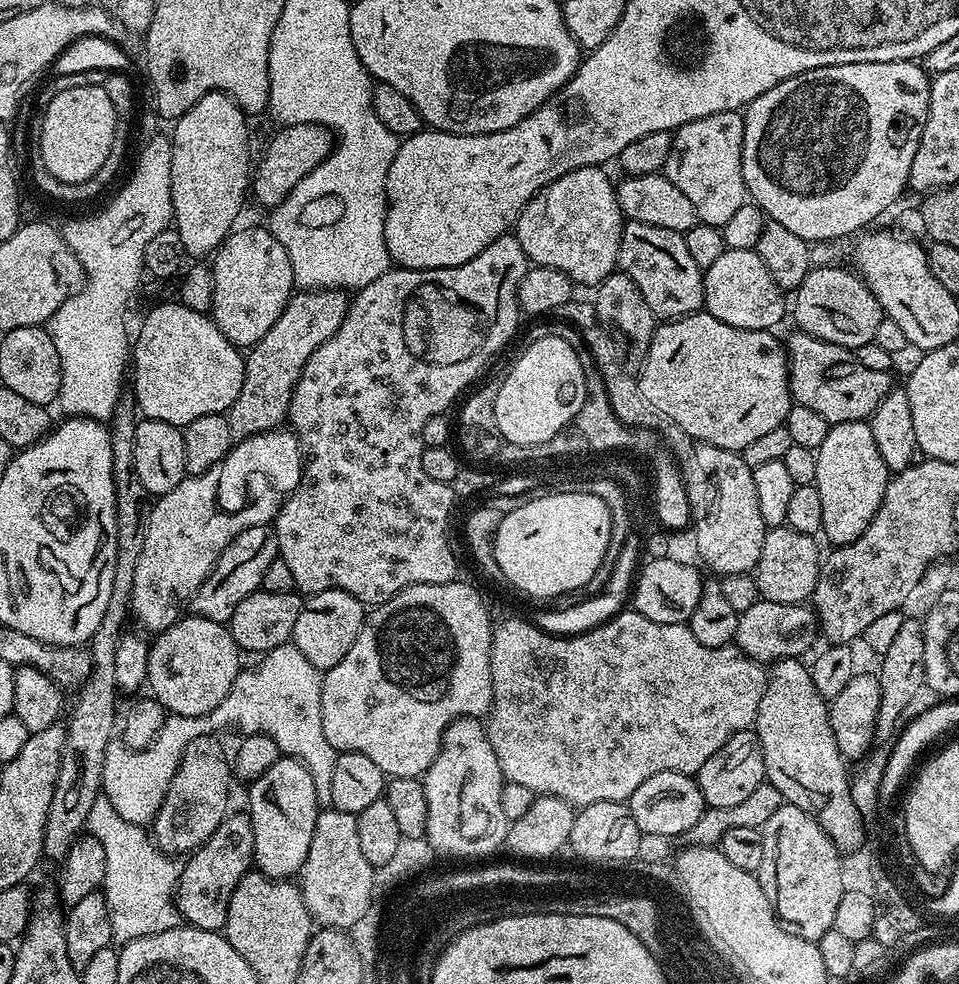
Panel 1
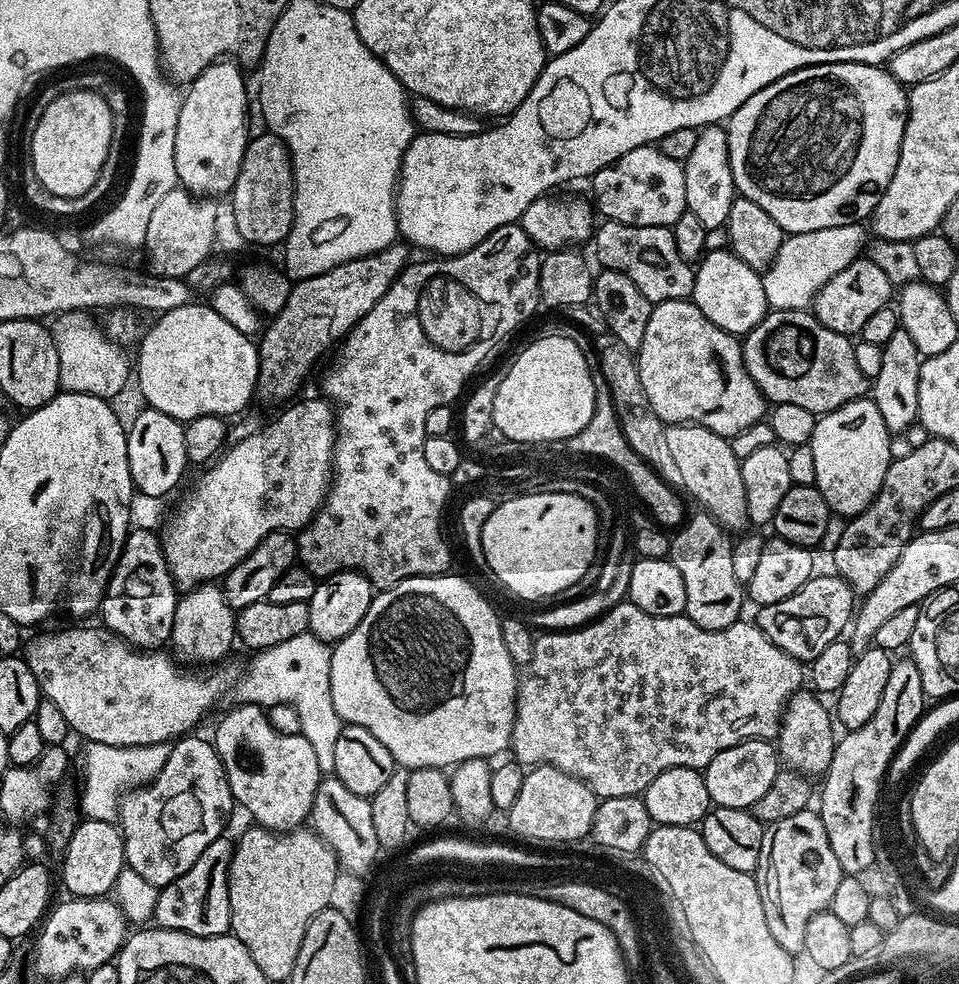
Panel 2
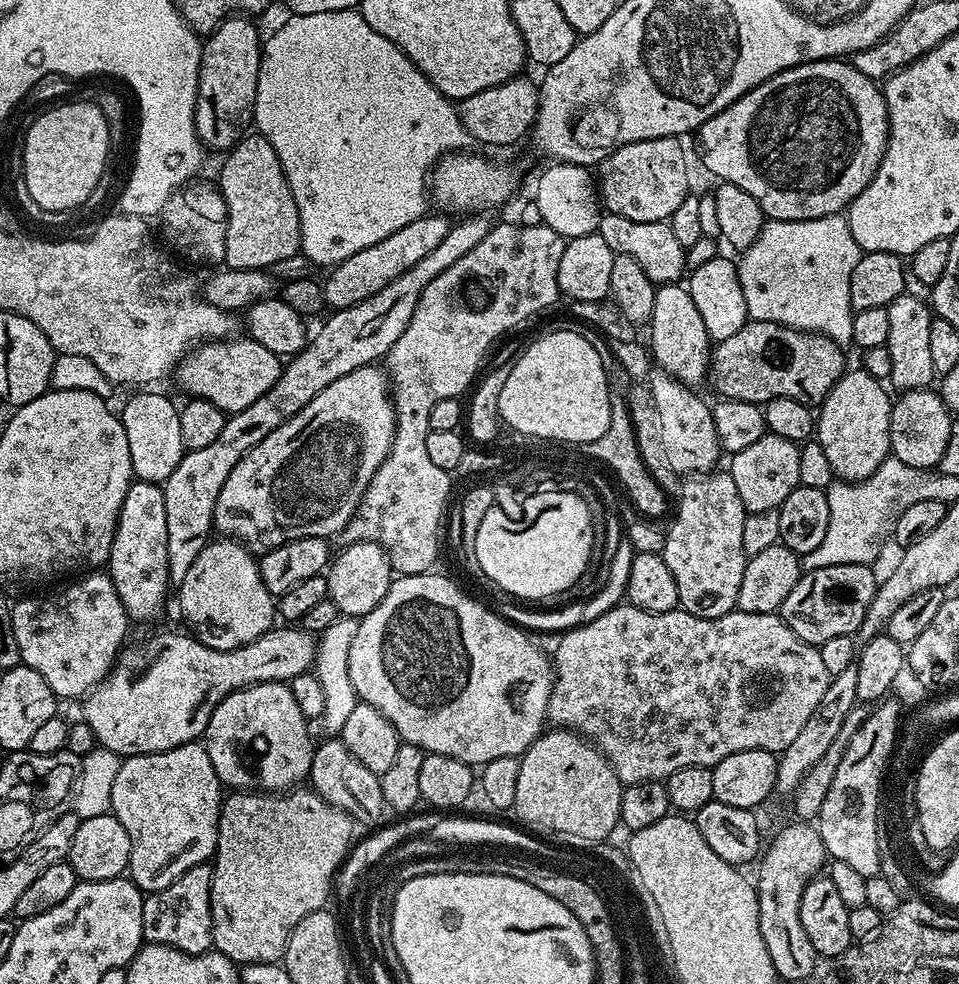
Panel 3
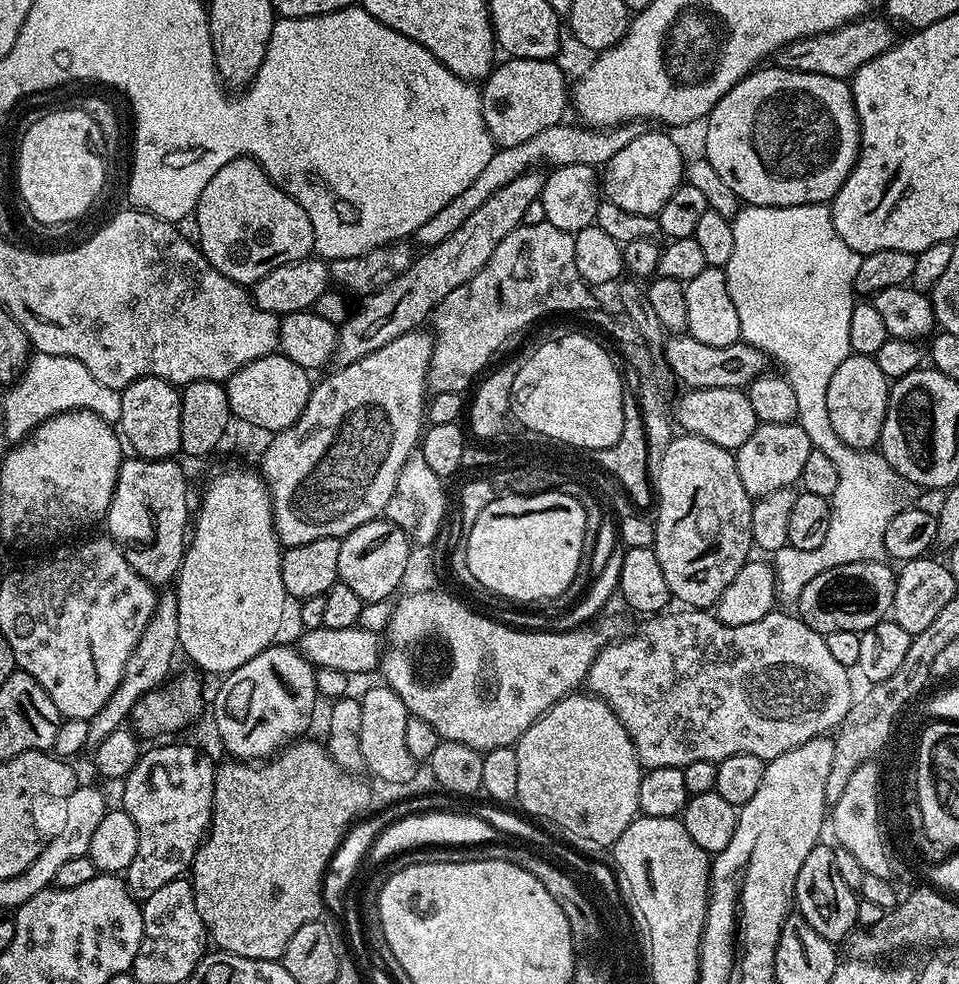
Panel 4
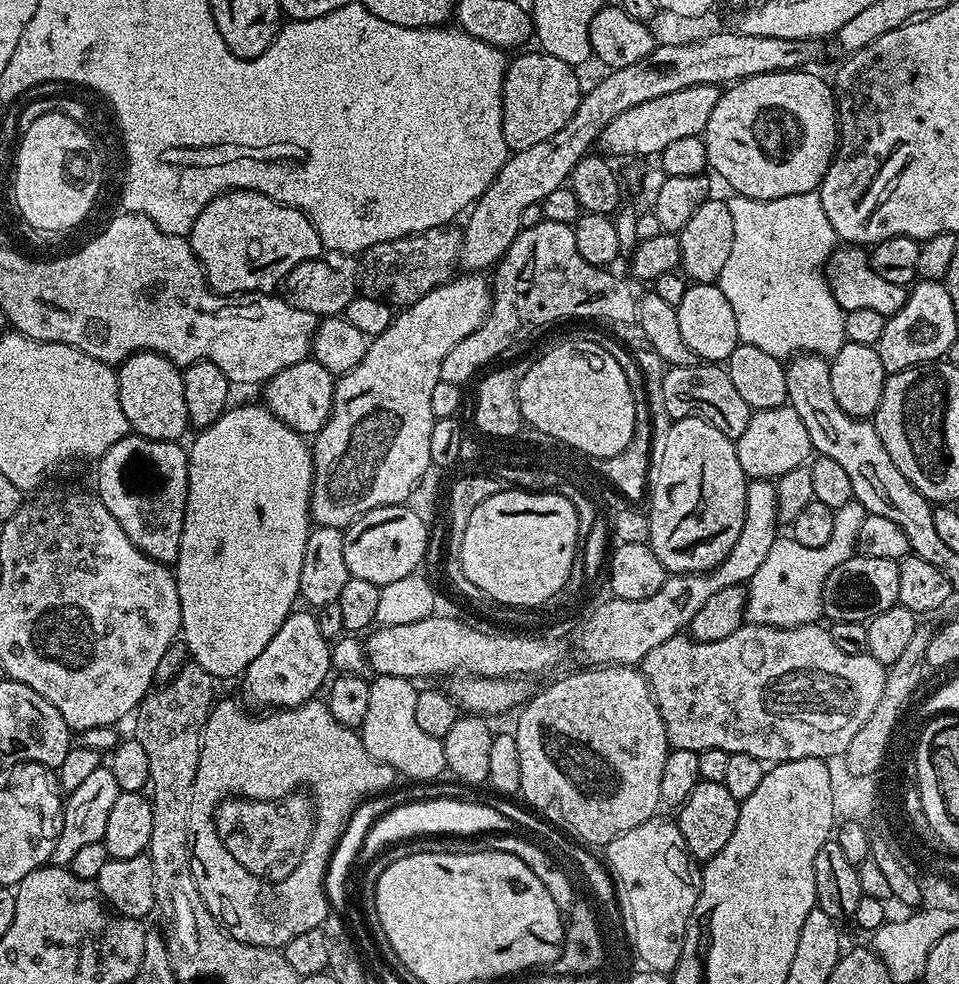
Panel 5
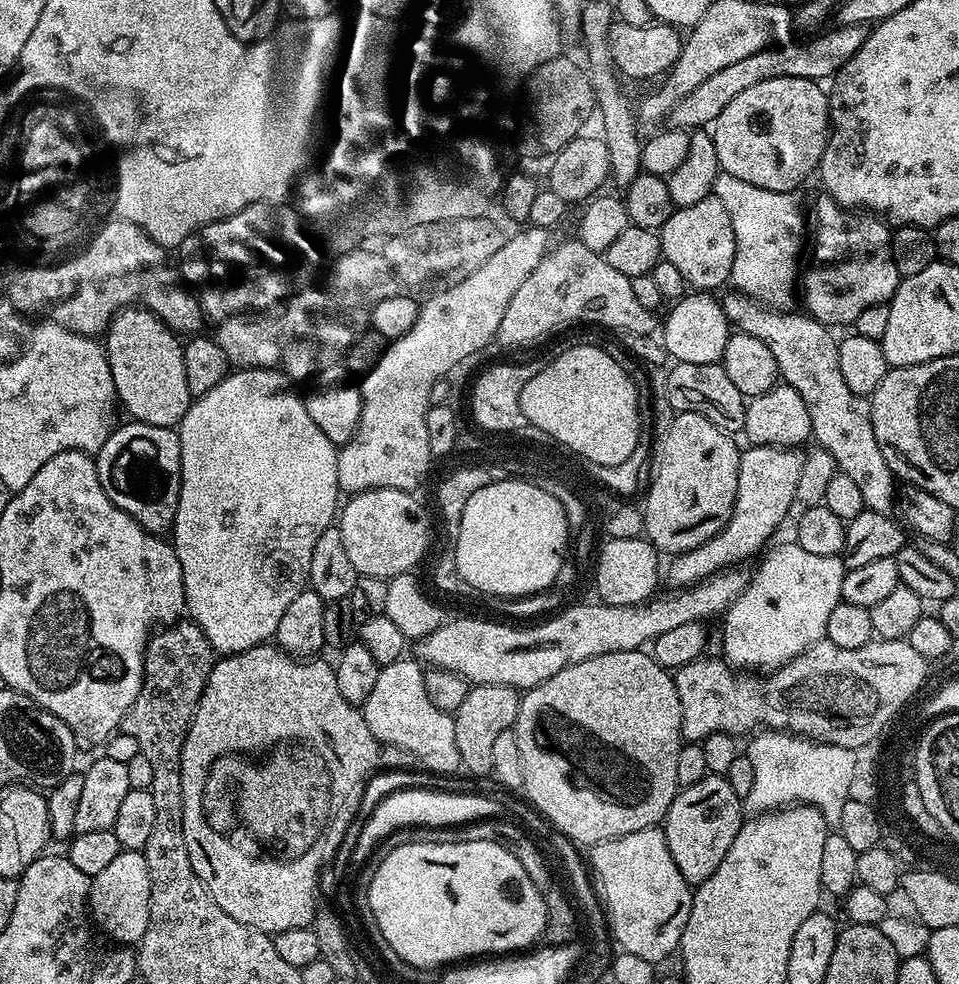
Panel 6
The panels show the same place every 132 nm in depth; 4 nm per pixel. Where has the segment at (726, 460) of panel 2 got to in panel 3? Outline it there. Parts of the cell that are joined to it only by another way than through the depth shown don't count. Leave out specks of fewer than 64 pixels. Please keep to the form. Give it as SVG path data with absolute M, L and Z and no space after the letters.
M653 367L648 376L648 385L654 394L654 406L662 425L662 451L670 466L681 477L711 472L722 457L720 439L714 430L714 418L709 401L704 401L689 385L666 374L661 368Z

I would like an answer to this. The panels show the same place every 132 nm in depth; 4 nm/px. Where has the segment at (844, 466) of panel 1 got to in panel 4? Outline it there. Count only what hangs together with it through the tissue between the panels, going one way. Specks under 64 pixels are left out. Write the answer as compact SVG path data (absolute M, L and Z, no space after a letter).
M850 355L838 370L830 378L830 386L826 386L826 410L830 410L830 426L838 438L851 448L872 450L879 445L882 434L882 422L886 418L886 406L888 405L888 389L890 382L882 370L878 370L878 362L870 356Z

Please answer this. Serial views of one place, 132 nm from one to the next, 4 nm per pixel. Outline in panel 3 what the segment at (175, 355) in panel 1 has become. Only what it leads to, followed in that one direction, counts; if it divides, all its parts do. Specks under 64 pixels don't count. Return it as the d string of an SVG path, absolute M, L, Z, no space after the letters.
M229 338L210 340L197 344L188 355L176 365L174 380L189 397L214 402L225 414L246 410L250 402L258 402L274 382L278 382L282 367L281 357L270 354L266 346L258 346L251 338Z

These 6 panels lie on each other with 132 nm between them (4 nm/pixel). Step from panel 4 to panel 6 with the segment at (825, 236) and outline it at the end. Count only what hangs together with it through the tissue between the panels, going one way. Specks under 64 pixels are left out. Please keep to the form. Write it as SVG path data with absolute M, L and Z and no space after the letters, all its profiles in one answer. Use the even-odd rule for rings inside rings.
M721 172L714 182L712 195L726 206L730 213L730 226L734 226L736 253L731 287L769 308L791 309L792 291L798 288L796 259L800 256L804 232L806 240L806 212L800 209L799 195L796 192L762 190L725 172ZM788 542L777 548L769 547L763 560L756 576L754 572L740 597L722 617L722 656L736 670L775 670L790 663L809 646L825 639L830 610L842 602L842 578L846 569L840 556L809 554L802 546Z

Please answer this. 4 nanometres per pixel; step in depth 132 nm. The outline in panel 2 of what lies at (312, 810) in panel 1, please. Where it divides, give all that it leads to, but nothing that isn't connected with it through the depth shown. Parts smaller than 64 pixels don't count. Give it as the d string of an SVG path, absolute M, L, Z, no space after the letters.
M239 704L230 709L216 724L214 743L216 753L226 770L230 782L233 801L240 804L253 816L255 823L272 832L290 832L299 828L311 817L312 803L322 779L318 758L314 755L314 746L306 742L304 736L282 734L270 726L267 711L256 704Z

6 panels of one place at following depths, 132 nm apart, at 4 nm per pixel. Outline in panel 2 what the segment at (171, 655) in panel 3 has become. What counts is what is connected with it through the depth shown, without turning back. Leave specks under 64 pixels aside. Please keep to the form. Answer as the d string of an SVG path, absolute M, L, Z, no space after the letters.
M97 626L64 628L61 632L36 636L29 644L27 641L22 655L30 670L34 670L34 678L38 678L41 697L58 706L75 735L77 732L85 741L105 743L106 746L130 747L175 742L189 735L195 729L192 727L219 702L220 695L224 691L227 693L238 680L238 673L232 668L220 668L224 666L196 671L200 673L187 672L166 653L164 650L133 648L110 629Z

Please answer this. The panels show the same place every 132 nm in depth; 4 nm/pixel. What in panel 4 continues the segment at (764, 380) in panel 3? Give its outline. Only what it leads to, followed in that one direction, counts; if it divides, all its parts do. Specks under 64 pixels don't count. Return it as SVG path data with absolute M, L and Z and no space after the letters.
M675 333L665 339L664 359L673 374L680 378L685 389L693 388L738 388L747 389L755 376L765 371L766 357L754 346L737 342L730 346L706 346L706 342L698 342L687 333Z

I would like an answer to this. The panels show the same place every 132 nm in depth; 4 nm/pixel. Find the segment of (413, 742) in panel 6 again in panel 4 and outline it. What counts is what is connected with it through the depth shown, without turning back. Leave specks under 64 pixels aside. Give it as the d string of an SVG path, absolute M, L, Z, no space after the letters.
M383 682L377 684L377 688L368 688L364 696L359 697L362 706L360 741L364 768L388 784L404 784L415 778L418 768L418 762L406 747L406 722L409 714L402 698L398 698L392 688Z

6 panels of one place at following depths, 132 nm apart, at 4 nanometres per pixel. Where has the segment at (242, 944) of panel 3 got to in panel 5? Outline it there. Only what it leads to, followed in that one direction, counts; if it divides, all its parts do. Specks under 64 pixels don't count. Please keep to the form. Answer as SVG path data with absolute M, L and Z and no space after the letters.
M313 698L296 708L277 708L264 710L261 716L251 716L240 704L232 700L217 699L212 706L212 713L204 727L200 739L200 757L198 770L192 783L190 794L190 814L188 815L188 839L190 841L190 870L194 874L194 882L198 886L198 894L202 894L202 902L210 910L213 918L227 930L238 942L246 942L250 946L283 949L290 938L298 938L298 934L306 934L306 930L314 930L323 925L324 919L330 915L327 892L324 889L328 863L335 852L340 835L346 830L351 816L358 810L364 800L379 796L398 784L398 773L386 762L378 762L366 754L366 746L360 741L357 729L342 726L330 714L327 703L323 699Z

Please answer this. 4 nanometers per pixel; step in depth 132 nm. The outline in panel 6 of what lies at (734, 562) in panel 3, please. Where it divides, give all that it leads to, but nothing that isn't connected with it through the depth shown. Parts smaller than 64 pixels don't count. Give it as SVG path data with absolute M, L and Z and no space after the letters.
M681 412L673 415L670 430L663 432L655 445L652 485L642 503L644 536L657 552L689 552L694 546L702 546L702 542L714 538L714 534L726 526L738 494L741 454L732 440L735 439L729 433L714 426L714 422L702 414Z

